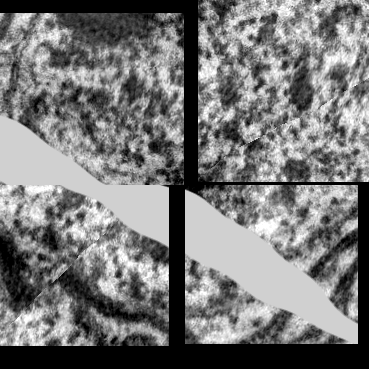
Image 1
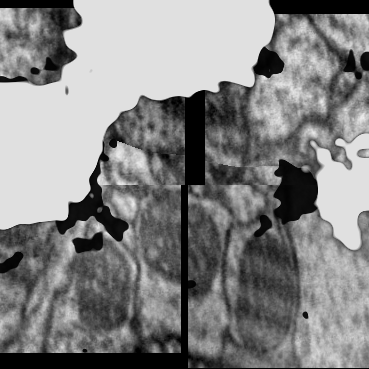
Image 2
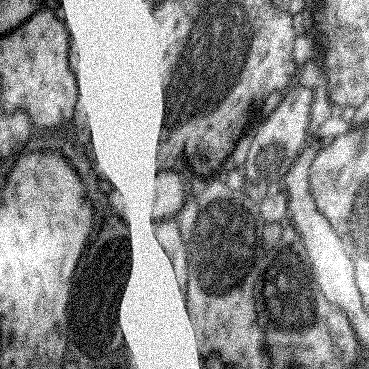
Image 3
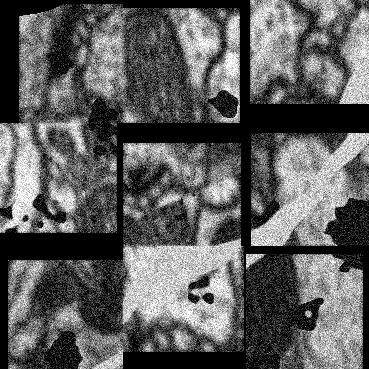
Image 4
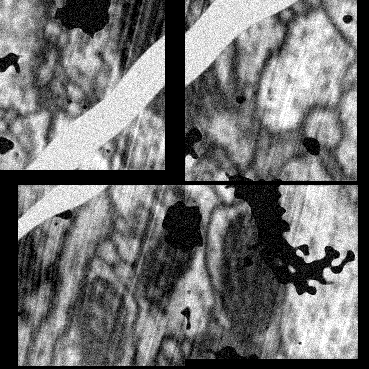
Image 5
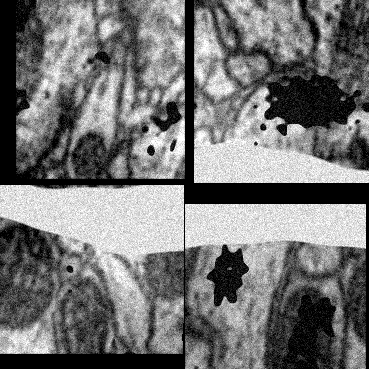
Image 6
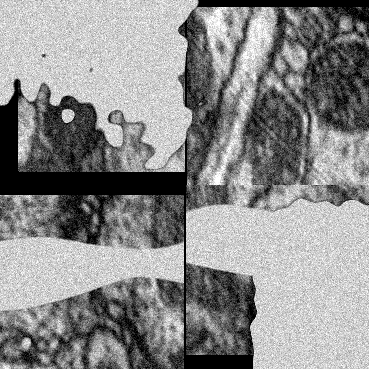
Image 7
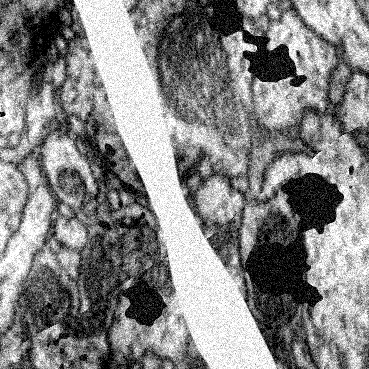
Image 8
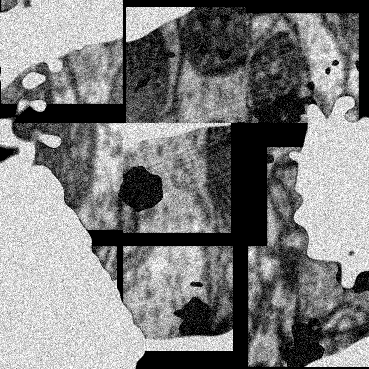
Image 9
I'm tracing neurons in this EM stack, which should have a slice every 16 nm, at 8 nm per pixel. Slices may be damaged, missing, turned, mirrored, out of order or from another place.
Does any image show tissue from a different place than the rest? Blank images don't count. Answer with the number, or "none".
1

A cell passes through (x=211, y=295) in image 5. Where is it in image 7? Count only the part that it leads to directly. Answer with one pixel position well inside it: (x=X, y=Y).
(x=347, y=81)

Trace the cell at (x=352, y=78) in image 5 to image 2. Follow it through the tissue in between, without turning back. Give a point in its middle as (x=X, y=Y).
(x=348, y=78)

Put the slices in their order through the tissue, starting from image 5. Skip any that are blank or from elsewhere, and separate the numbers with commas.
5, 2, 7, 4, 8, 9, 3, 6

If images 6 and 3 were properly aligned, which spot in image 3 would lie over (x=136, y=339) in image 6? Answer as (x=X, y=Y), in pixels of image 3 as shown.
(x=347, y=301)

